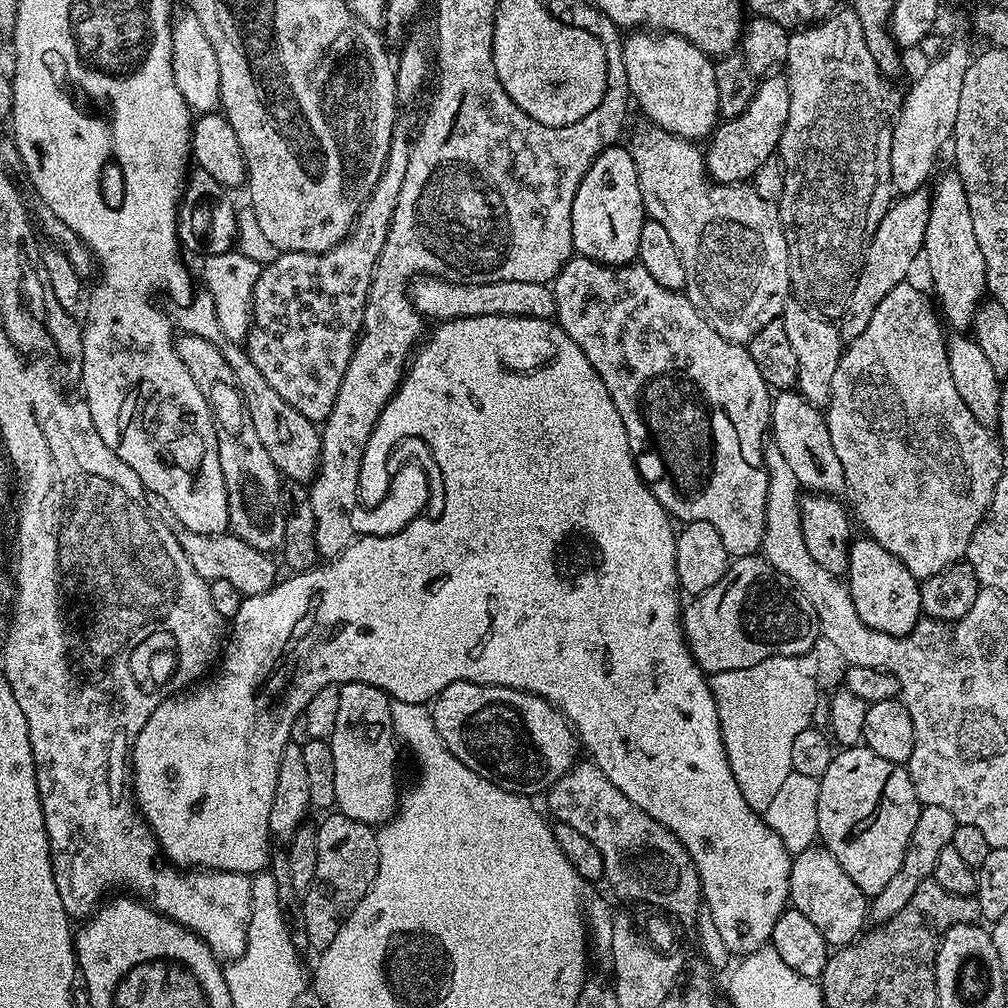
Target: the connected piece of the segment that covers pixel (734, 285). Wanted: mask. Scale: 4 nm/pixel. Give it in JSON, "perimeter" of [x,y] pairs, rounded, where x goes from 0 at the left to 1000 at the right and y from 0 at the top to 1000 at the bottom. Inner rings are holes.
{"perimeter":[[[650,125],[635,127],[621,143],[633,169],[633,188],[637,188],[639,209],[657,220],[665,232],[669,245],[681,264],[681,284],[678,289],[683,299],[720,335],[729,341],[741,342],[743,337],[760,323],[778,313],[778,304],[784,298],[782,271],[782,241],[776,224],[774,207],[769,202],[752,196],[741,182],[712,183],[698,164],[698,151],[688,140],[665,133]]]}

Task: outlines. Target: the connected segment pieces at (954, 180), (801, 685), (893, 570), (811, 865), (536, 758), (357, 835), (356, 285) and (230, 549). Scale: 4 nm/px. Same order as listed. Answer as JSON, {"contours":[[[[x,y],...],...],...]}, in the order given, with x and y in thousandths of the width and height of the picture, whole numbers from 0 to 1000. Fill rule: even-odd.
{"contours":[[[[947,169],[931,175],[928,176],[929,184],[927,179],[923,187],[925,203],[923,220],[919,220],[915,258],[921,261],[925,286],[929,289],[928,297],[936,316],[942,325],[946,324],[943,326],[956,331],[963,326],[968,305],[980,290],[978,256],[974,256],[974,244],[970,244],[970,235],[966,232],[966,216],[962,216],[962,200],[958,200],[958,185],[954,185],[954,177]]],[[[806,649],[801,651],[769,651],[752,657],[752,661],[740,661],[740,665],[720,665],[719,667],[705,668],[706,692],[710,697],[712,706],[718,747],[724,756],[724,764],[736,784],[736,792],[740,792],[740,796],[749,806],[755,808],[760,806],[762,799],[767,795],[768,788],[771,787],[780,770],[787,765],[786,757],[784,756],[784,743],[788,740],[788,732],[792,732],[792,728],[796,728],[796,724],[800,724],[807,717],[806,709],[810,706],[810,655],[808,652],[809,650]]],[[[864,534],[846,535],[843,558],[839,568],[839,582],[847,605],[859,621],[884,631],[898,631],[915,613],[913,606],[913,576],[883,546]]],[[[805,839],[787,848],[782,891],[785,900],[791,901],[823,938],[844,937],[858,924],[857,913],[859,917],[863,909],[862,890],[847,879],[843,867],[831,859],[831,851],[816,839]]],[[[452,675],[442,685],[433,689],[428,695],[429,715],[435,724],[435,732],[442,736],[442,744],[458,756],[458,760],[466,760],[470,768],[490,776],[507,786],[515,786],[518,790],[532,792],[532,789],[543,787],[554,772],[558,772],[572,757],[573,731],[567,719],[560,713],[560,709],[549,700],[543,698],[537,690],[525,687],[516,687],[513,683],[495,683],[489,679],[467,679],[465,675]]],[[[335,804],[322,810],[325,811],[313,821],[315,859],[310,877],[300,887],[306,940],[313,946],[321,944],[334,930],[335,923],[367,883],[371,867],[375,867],[374,822],[363,815],[343,812]]],[[[398,125],[390,126],[389,140],[387,141],[387,153],[383,157],[383,163],[379,169],[379,173],[375,177],[375,181],[371,185],[371,188],[367,192],[367,196],[363,196],[363,200],[357,206],[357,211],[353,214],[353,221],[350,222],[348,230],[343,237],[335,240],[335,244],[331,244],[322,250],[279,250],[267,262],[263,261],[258,268],[258,275],[252,284],[252,292],[250,293],[250,323],[246,327],[244,334],[244,348],[246,354],[252,359],[252,363],[256,363],[256,367],[260,367],[260,375],[264,375],[264,379],[268,379],[269,385],[274,388],[280,395],[284,395],[284,399],[288,399],[288,403],[292,403],[292,407],[296,407],[296,411],[303,413],[305,417],[311,419],[319,419],[326,411],[327,407],[331,407],[331,395],[335,395],[335,383],[339,383],[339,371],[343,371],[343,363],[347,363],[347,355],[349,348],[355,336],[357,322],[361,320],[361,309],[363,308],[363,296],[367,288],[367,280],[371,272],[371,264],[375,260],[375,252],[379,252],[379,244],[385,235],[385,229],[389,223],[389,213],[395,204],[395,192],[399,192],[399,177],[403,177],[403,165],[407,165],[407,153],[409,152],[410,140],[407,138],[407,131]]],[[[147,488],[147,501],[154,512],[167,523],[169,530],[173,530],[173,534],[177,534],[177,542],[181,542],[185,554],[188,554],[188,562],[192,562],[192,565],[201,575],[229,577],[230,580],[236,581],[236,585],[242,592],[260,589],[275,579],[274,560],[270,557],[273,555],[267,549],[252,546],[252,542],[240,538],[240,534],[229,530],[205,532],[196,530],[192,526],[185,526],[185,522],[181,522],[181,518],[177,518],[173,506],[169,506],[169,502],[165,502],[161,493],[152,488]]]]}

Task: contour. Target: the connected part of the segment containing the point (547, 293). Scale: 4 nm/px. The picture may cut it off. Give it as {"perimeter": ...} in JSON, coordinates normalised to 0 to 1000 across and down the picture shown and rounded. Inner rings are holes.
{"perimeter":[[[418,274],[408,283],[407,297],[409,305],[429,319],[475,313],[525,313],[548,317],[552,313],[552,301],[547,285],[534,280],[451,282],[445,278],[436,278],[434,274]]]}

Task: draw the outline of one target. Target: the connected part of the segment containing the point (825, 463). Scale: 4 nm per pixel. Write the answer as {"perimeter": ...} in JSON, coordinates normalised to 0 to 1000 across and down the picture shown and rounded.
{"perimeter":[[[774,387],[767,392],[764,437],[772,442],[784,466],[788,466],[788,474],[792,474],[795,485],[826,494],[838,487],[835,458],[831,458],[827,438],[823,438],[820,412],[803,401],[793,388]]]}

